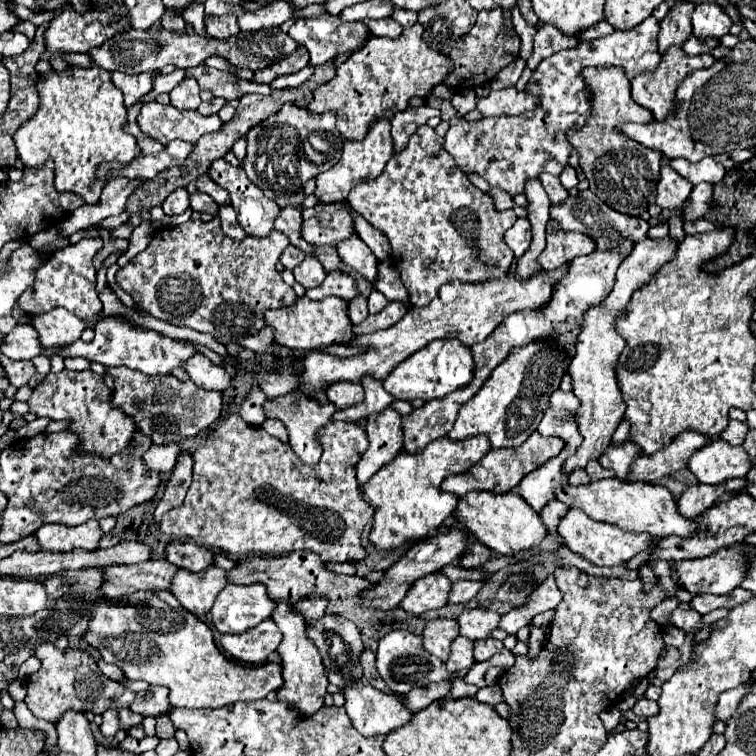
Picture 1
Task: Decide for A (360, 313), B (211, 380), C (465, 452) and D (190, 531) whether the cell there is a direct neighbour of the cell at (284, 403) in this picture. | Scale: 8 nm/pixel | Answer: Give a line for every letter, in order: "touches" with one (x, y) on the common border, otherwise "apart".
A: apart
B: apart
C: apart
D: touches (301, 459)

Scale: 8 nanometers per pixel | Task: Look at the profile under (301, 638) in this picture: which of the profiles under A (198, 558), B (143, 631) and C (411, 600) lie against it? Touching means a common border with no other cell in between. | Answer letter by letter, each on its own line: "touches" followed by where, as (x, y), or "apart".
A: apart
B: touches (282, 677)
C: apart

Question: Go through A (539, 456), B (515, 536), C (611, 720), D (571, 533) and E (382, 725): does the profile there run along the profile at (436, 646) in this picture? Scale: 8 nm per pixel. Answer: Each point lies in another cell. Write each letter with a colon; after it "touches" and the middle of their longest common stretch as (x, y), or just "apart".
A: apart
B: apart
C: apart
D: apart
E: apart

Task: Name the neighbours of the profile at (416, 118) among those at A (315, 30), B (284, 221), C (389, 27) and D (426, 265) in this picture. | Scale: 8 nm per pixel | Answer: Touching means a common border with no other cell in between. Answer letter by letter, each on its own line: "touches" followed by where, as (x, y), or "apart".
A: apart
B: apart
C: apart
D: touches (408, 139)

